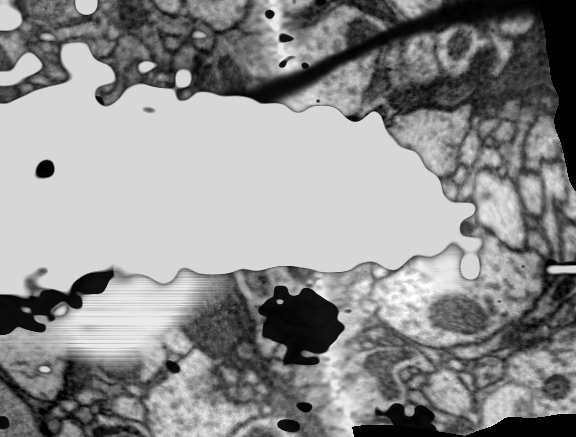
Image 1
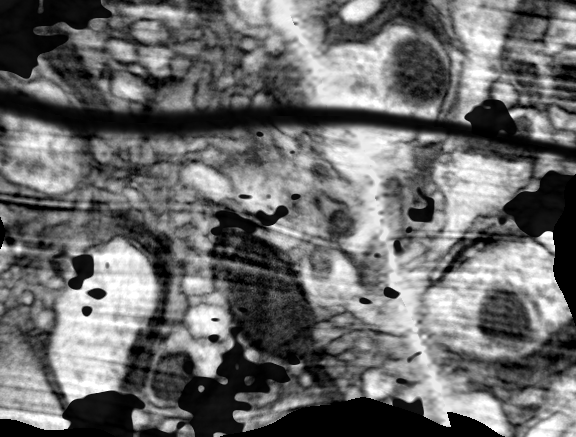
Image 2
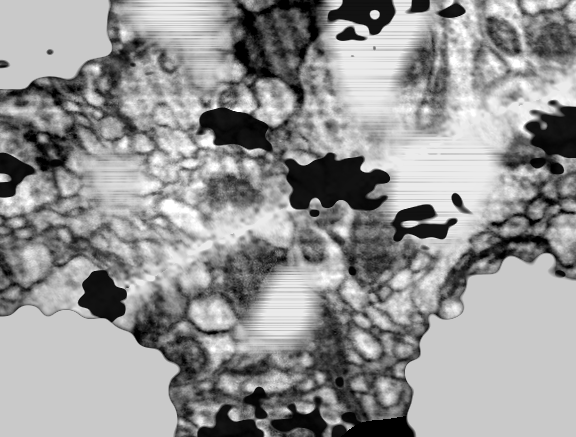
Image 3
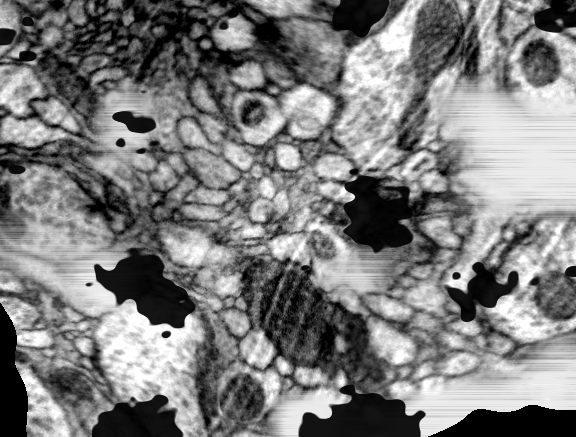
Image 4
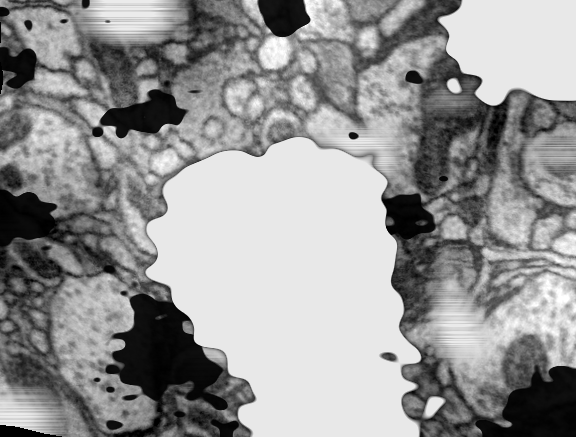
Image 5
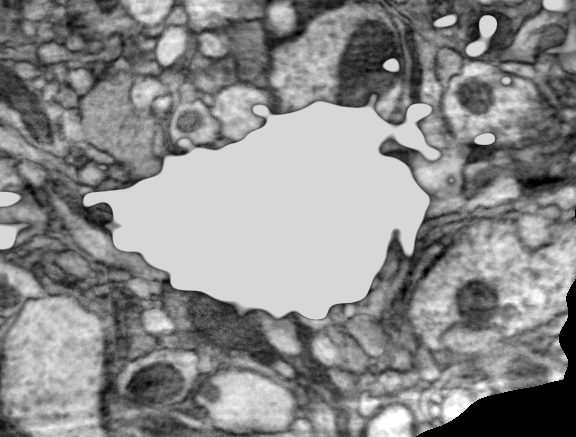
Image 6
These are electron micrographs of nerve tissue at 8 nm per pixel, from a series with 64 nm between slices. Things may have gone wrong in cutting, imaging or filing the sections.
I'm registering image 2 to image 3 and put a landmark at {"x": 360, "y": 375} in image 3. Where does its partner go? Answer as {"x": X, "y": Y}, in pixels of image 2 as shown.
{"x": 349, "y": 371}

